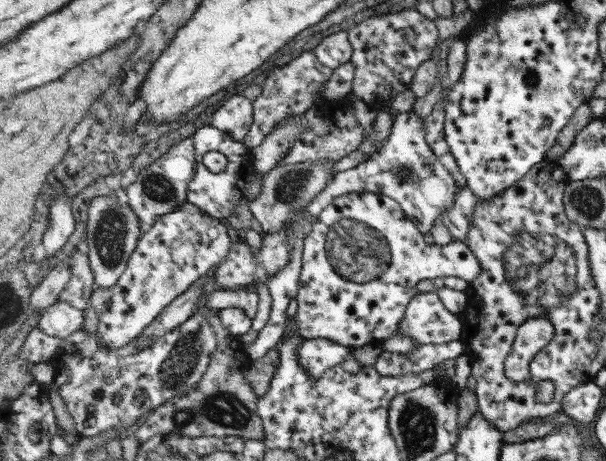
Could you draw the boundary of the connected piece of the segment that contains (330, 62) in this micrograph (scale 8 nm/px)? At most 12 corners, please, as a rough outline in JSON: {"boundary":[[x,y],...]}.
{"boundary":[[347,28],[325,38],[313,51],[332,69],[351,62]]}

